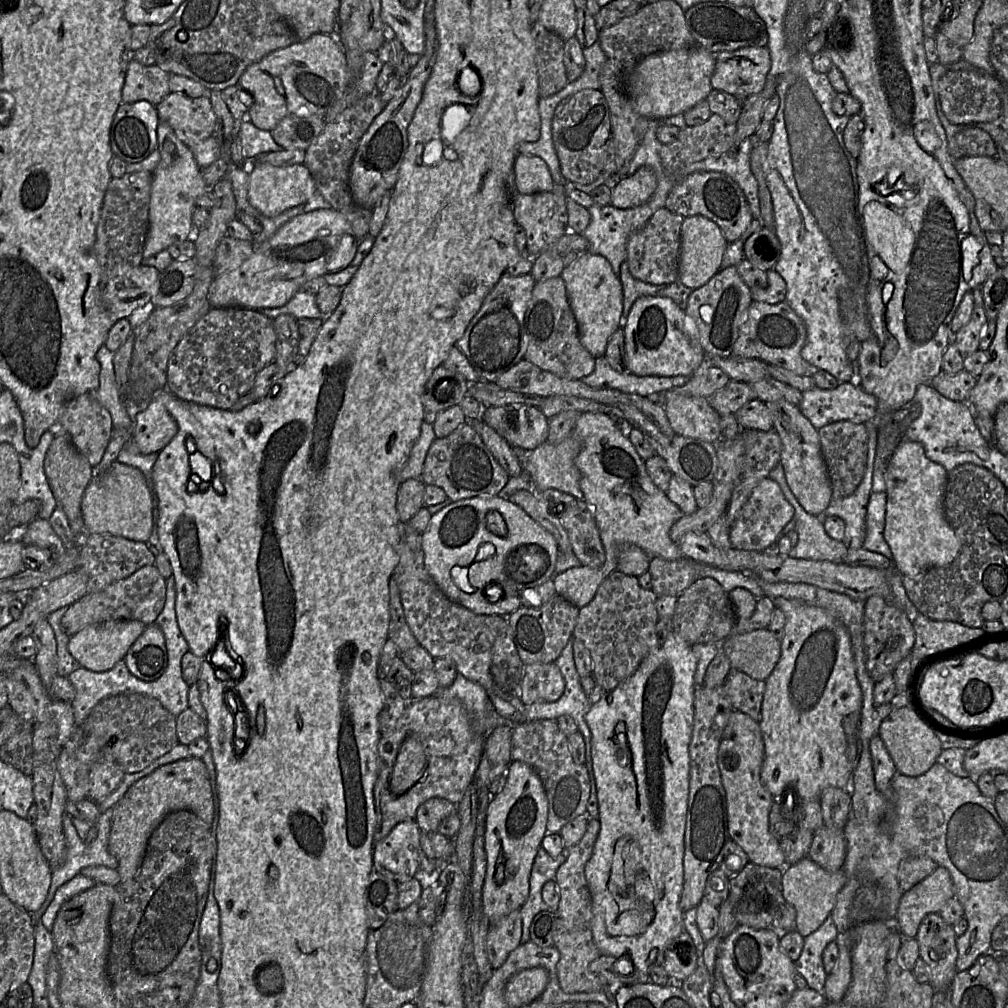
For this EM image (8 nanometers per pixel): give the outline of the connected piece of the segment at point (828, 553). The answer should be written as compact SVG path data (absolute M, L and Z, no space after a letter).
M781 463L775 466L769 477L778 483L785 498L795 510L798 542L791 549L789 556L796 559L843 562L848 552L847 545L828 536L822 518L809 514L802 507L788 485Z

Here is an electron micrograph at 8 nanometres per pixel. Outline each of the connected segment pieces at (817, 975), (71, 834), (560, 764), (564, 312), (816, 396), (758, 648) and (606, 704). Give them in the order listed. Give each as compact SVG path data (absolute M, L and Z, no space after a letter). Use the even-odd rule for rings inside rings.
M827 917L817 930L804 938L802 953L794 963L796 972L802 975L808 987L815 991L823 992L824 990L827 973L822 955L826 946L836 940L837 934L832 917Z
M111 807L99 815L97 821L94 824L97 826L97 837L91 843L86 843L85 840L82 840L79 837L77 830L72 823L72 817L69 816L66 812L64 813L62 819L62 826L67 845L66 857L61 866L55 868L52 871L51 885L45 901L37 911L30 913L34 921L40 922L41 916L53 900L56 890L64 883L71 880L73 877L80 874L83 868L86 868L88 866L102 865L112 869L117 869L118 861L116 857L113 856L108 850L108 838L112 823L113 811L114 809L113 807Z
M540 719L512 725L511 761L526 763L540 778L548 800L548 833L559 833L568 822L586 814L590 793L588 771L585 764L574 762L567 737L556 721Z
M558 276L535 283L524 316L524 359L565 379L581 379L595 368L595 358L582 346L563 279Z
M855 378L850 382L841 382L832 390L814 387L802 392L802 400L798 408L814 428L819 430L830 423L842 420L855 423L873 420L877 413L877 400L872 394L866 393Z
M767 628L732 635L721 643L731 667L756 680L765 681L781 655L781 641Z
M672 631L665 642L641 662L632 676L620 683L615 689L604 692L585 714L585 721L591 732L591 757L598 801L598 820L600 823L600 830L594 844L592 856L585 866L585 878L592 898L592 936L596 947L602 955L612 956L617 959L628 957L633 963L635 970L643 974L649 974L649 970L652 967L663 964L666 948L685 930L684 912L680 908L679 903L684 881L684 835L690 780L689 744L694 722L694 695L696 690L694 675L697 663L698 660L692 651L692 645ZM623 838L629 839L621 851L622 859L620 859L618 856L614 856L614 850L616 842Z

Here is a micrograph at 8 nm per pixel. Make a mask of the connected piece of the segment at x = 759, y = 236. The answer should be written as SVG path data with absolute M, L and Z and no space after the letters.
M765 226L754 232L744 243L746 259L758 268L773 269L781 256L781 243L775 231Z

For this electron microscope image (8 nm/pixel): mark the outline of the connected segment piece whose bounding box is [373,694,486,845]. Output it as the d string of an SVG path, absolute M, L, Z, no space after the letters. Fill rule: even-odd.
M434 694L422 699L408 701L404 713L398 719L393 731L383 734L378 743L377 779L373 789L376 813L374 845L383 840L399 822L415 820L418 807L430 798L444 798L452 804L458 804L468 786L473 783L485 741L486 738L473 729L469 714L457 698ZM407 737L416 737L422 744L427 761L425 772L421 779L407 792L402 795L394 795L389 789L389 780L400 746Z

